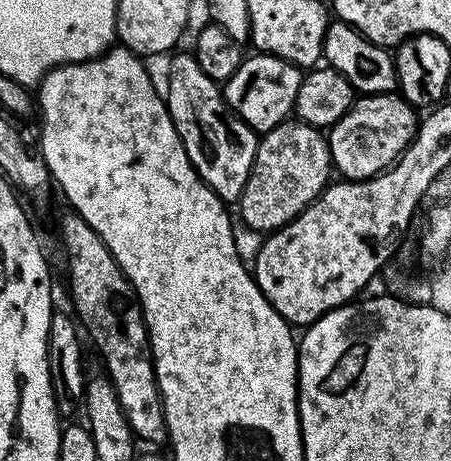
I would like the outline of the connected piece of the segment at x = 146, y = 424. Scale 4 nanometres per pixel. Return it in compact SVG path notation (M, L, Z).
M67 214L60 219L60 247L68 262L68 291L76 306L75 318L82 324L86 335L88 330L93 345L104 358L103 370L114 385L133 436L148 443L163 444L168 438L166 417L152 368L148 330L140 303L136 300L136 290L122 273L118 261L114 261L110 249L106 249L102 237L98 237L98 233L94 233L94 229L90 229L80 215Z

